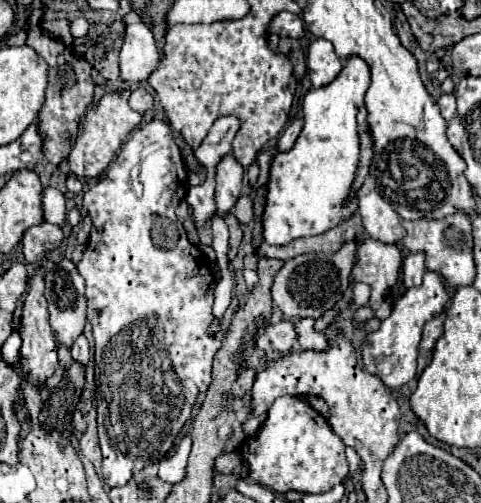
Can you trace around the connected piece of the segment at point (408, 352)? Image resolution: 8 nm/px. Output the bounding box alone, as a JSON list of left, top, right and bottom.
[363,271,449,389]

